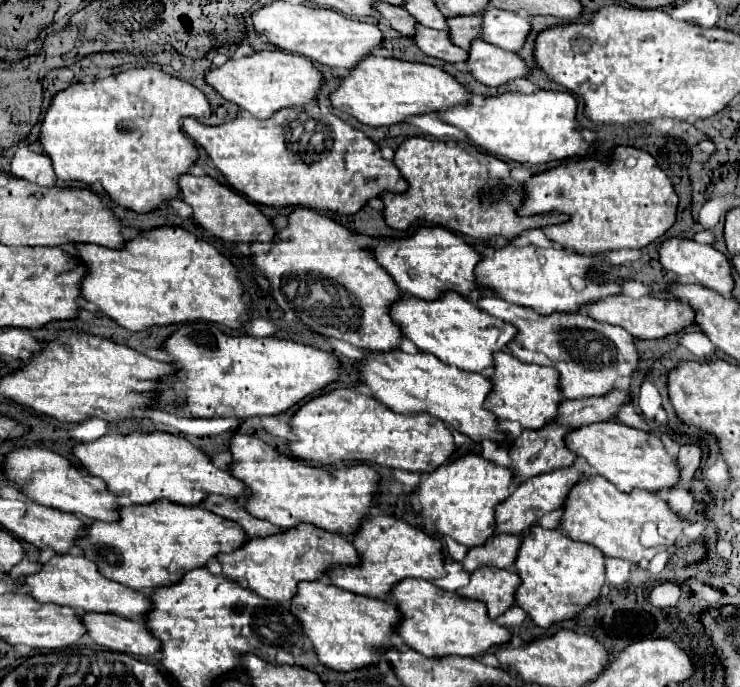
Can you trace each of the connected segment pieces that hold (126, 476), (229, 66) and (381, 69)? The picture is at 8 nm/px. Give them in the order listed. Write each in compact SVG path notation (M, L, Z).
M132 432L126 436L106 434L94 442L74 446L74 456L90 474L102 478L108 484L108 490L114 492L124 506L142 506L158 500L200 506L210 494L230 498L248 496L244 484L230 472L216 468L206 452L192 446L186 438L166 432Z
M280 50L274 52L256 52L248 58L228 60L224 66L214 68L206 74L206 82L220 92L226 100L238 104L242 110L254 114L256 118L266 120L272 112L280 108L292 106L306 106L308 102L316 100L324 78L314 64L298 54L286 54Z
M366 56L350 76L346 76L340 88L330 96L334 108L354 116L366 126L394 126L406 122L410 116L442 112L452 106L468 102L468 90L448 72L416 62L404 62L396 58Z

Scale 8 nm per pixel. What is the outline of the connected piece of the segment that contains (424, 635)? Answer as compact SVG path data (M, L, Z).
M408 578L394 586L392 598L398 602L398 610L404 616L398 626L398 636L414 648L416 652L428 658L444 658L444 656L482 656L494 646L502 646L510 642L510 630L506 626L496 624L488 616L488 608L484 602L462 598L454 592L446 592L434 586L428 580Z

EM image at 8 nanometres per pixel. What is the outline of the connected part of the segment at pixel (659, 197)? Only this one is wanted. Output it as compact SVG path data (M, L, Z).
M620 146L608 162L576 160L536 174L526 182L526 204L522 214L554 210L572 216L570 222L548 226L548 238L578 254L598 254L622 248L644 248L664 236L674 224L678 212L678 194L672 180L658 168L656 160L638 148Z

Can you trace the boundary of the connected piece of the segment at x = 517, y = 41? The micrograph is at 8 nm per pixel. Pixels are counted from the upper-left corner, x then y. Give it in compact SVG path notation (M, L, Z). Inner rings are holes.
M488 8L488 12L484 14L482 28L484 28L482 38L488 44L494 44L510 52L518 52L526 44L528 34L532 32L532 22L528 16L516 12Z

